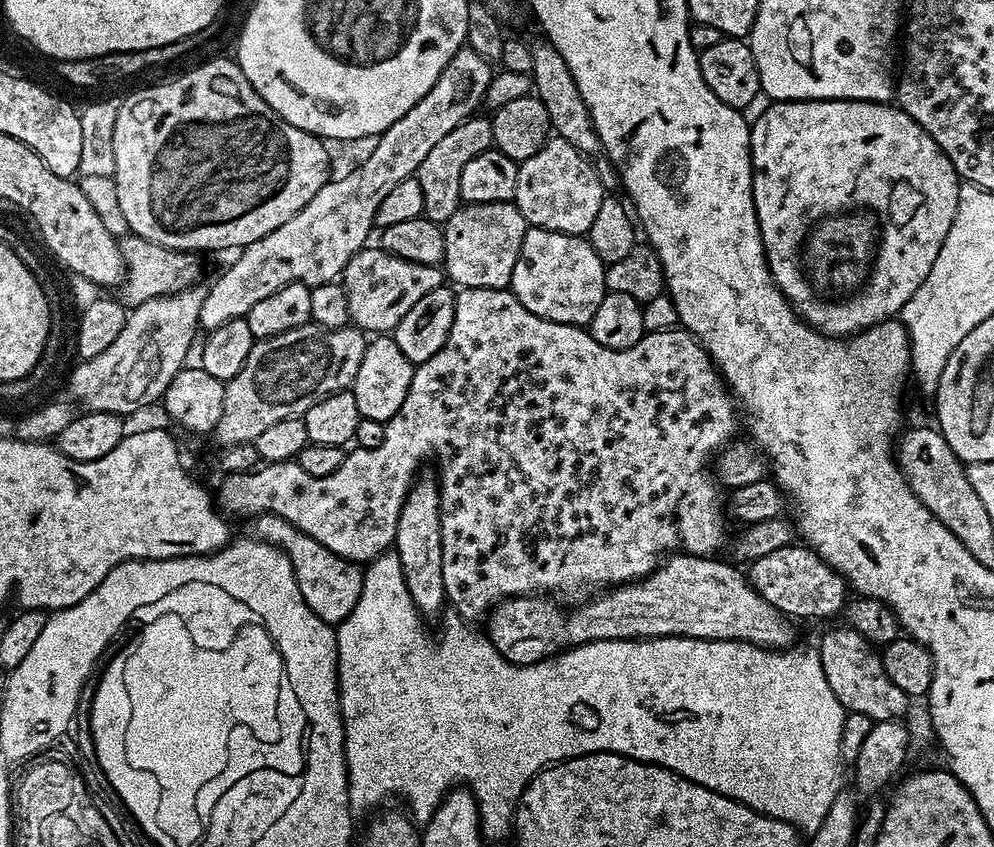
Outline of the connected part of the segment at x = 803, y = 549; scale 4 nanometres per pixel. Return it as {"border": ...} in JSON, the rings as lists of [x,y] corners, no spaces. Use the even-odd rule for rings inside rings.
{"border":[[[796,542],[751,561],[747,565],[746,575],[754,590],[758,590],[758,594],[766,598],[770,606],[797,621],[828,620],[839,612],[841,615],[850,596],[850,589],[844,579],[825,560],[811,548]]]}

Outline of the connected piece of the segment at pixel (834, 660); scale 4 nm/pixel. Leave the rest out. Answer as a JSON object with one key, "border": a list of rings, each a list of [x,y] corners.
{"border":[[[847,626],[830,630],[816,651],[822,662],[823,676],[845,711],[865,714],[873,723],[901,720],[906,716],[909,696],[890,680],[883,657],[857,631]]]}

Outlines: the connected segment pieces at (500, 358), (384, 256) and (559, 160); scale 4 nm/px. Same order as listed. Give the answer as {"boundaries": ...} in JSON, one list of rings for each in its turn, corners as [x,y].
{"boundaries":[[[[460,288],[459,291],[456,292],[456,301],[454,302],[454,326],[450,326],[450,334],[446,338],[442,350],[438,350],[438,354],[434,354],[434,358],[430,358],[426,362],[415,365],[412,373],[412,381],[410,382],[410,390],[406,394],[406,402],[402,402],[398,414],[394,414],[385,423],[382,446],[378,446],[377,448],[353,447],[351,451],[345,455],[342,466],[338,466],[338,470],[334,470],[334,474],[326,474],[326,478],[314,478],[314,474],[306,474],[306,470],[302,470],[302,466],[296,460],[283,460],[283,462],[274,462],[273,464],[261,463],[259,467],[251,472],[230,472],[223,477],[224,481],[221,482],[220,489],[215,489],[214,500],[225,517],[233,518],[232,516],[249,516],[249,518],[255,518],[265,514],[269,516],[280,516],[286,522],[290,522],[290,526],[302,530],[302,534],[314,538],[314,542],[326,546],[326,550],[338,554],[343,560],[349,562],[371,562],[375,560],[380,553],[389,551],[389,549],[393,547],[396,538],[396,527],[398,526],[398,514],[402,510],[402,502],[406,498],[408,489],[412,487],[414,477],[421,471],[422,465],[420,465],[420,463],[423,462],[424,456],[436,456],[437,462],[440,463],[440,468],[438,467],[438,479],[440,481],[440,521],[442,522],[442,578],[444,579],[444,595],[447,603],[450,605],[451,611],[455,613],[455,615],[459,616],[460,619],[465,622],[476,622],[472,620],[478,619],[480,615],[481,619],[485,613],[495,608],[500,601],[507,600],[510,596],[551,594],[553,597],[559,598],[561,601],[576,599],[576,601],[579,601],[581,598],[587,597],[589,594],[599,593],[601,590],[607,589],[609,586],[631,584],[633,580],[643,580],[645,576],[656,571],[662,558],[667,557],[669,554],[715,557],[717,553],[719,553],[716,551],[718,551],[723,544],[725,547],[726,544],[726,536],[724,540],[724,516],[726,520],[726,512],[722,507],[722,496],[720,500],[721,489],[718,487],[718,481],[710,465],[713,463],[716,453],[737,435],[736,424],[738,428],[738,408],[732,399],[732,394],[728,385],[724,383],[720,373],[717,372],[716,366],[713,364],[708,351],[706,351],[704,347],[702,347],[701,344],[689,334],[689,332],[685,332],[684,329],[679,326],[675,328],[665,328],[663,330],[645,331],[644,337],[642,337],[637,344],[630,346],[626,350],[618,350],[615,352],[614,350],[610,350],[606,346],[602,346],[598,343],[598,341],[592,336],[591,331],[585,330],[583,327],[575,324],[550,322],[546,318],[530,314],[530,310],[526,310],[526,306],[522,306],[522,302],[518,302],[518,298],[511,292],[511,290],[501,290],[498,288]]],[[[379,246],[360,248],[350,262],[346,262],[342,273],[346,302],[350,306],[350,321],[365,334],[391,333],[398,322],[406,318],[414,302],[422,298],[422,294],[430,294],[430,290],[441,287],[445,280],[445,273],[439,267],[406,262]]],[[[549,138],[544,145],[530,158],[519,161],[518,190],[514,201],[516,209],[524,215],[526,223],[533,228],[545,228],[551,232],[565,232],[571,236],[584,236],[598,214],[598,206],[602,206],[606,189],[598,178],[593,161],[570,142],[559,138]]]]}

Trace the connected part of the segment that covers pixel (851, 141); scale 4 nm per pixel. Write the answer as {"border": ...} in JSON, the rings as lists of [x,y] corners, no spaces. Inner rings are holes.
{"border":[[[782,100],[772,102],[769,109],[762,114],[756,124],[751,125],[750,131],[752,134],[752,193],[754,194],[754,210],[758,214],[758,226],[764,243],[764,253],[768,259],[768,269],[772,272],[774,282],[777,288],[782,290],[782,294],[792,305],[792,309],[800,315],[802,320],[812,325],[817,332],[823,332],[825,336],[837,338],[854,336],[857,332],[864,332],[878,322],[899,317],[900,311],[906,306],[906,302],[910,302],[914,290],[918,290],[918,286],[922,286],[922,282],[926,282],[926,274],[930,274],[930,266],[934,266],[934,258],[938,258],[938,250],[942,250],[942,246],[946,242],[946,234],[950,234],[954,214],[958,210],[958,190],[962,181],[959,174],[954,170],[950,158],[938,146],[938,142],[934,142],[934,138],[930,138],[930,134],[926,134],[926,130],[922,130],[922,126],[918,126],[918,122],[914,122],[914,118],[910,118],[910,114],[906,114],[898,106],[893,106],[891,103],[875,104],[869,100]]]}

